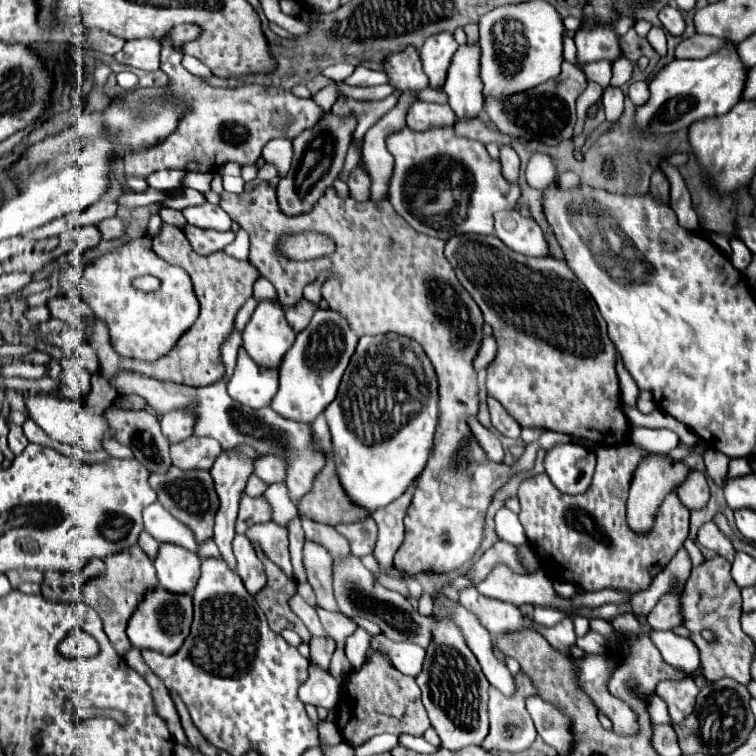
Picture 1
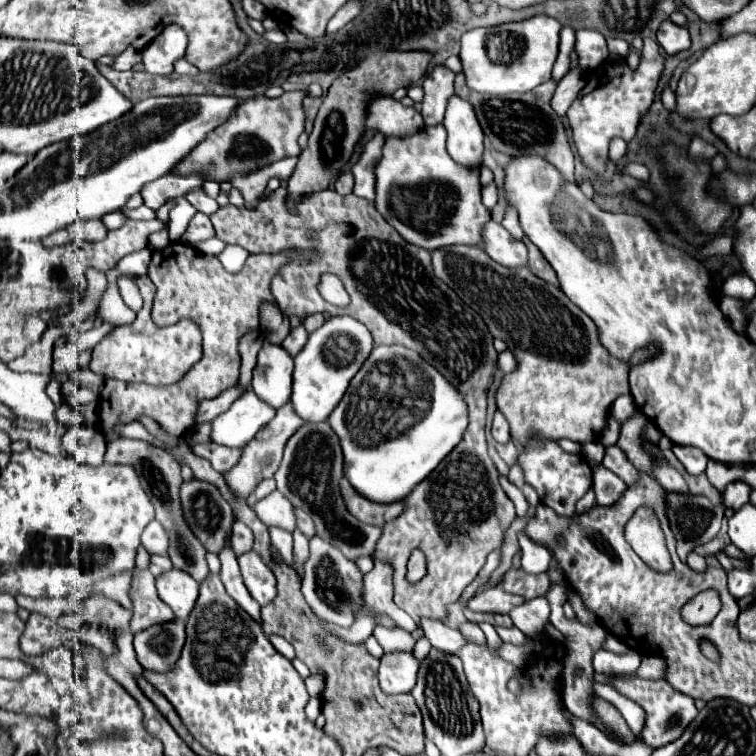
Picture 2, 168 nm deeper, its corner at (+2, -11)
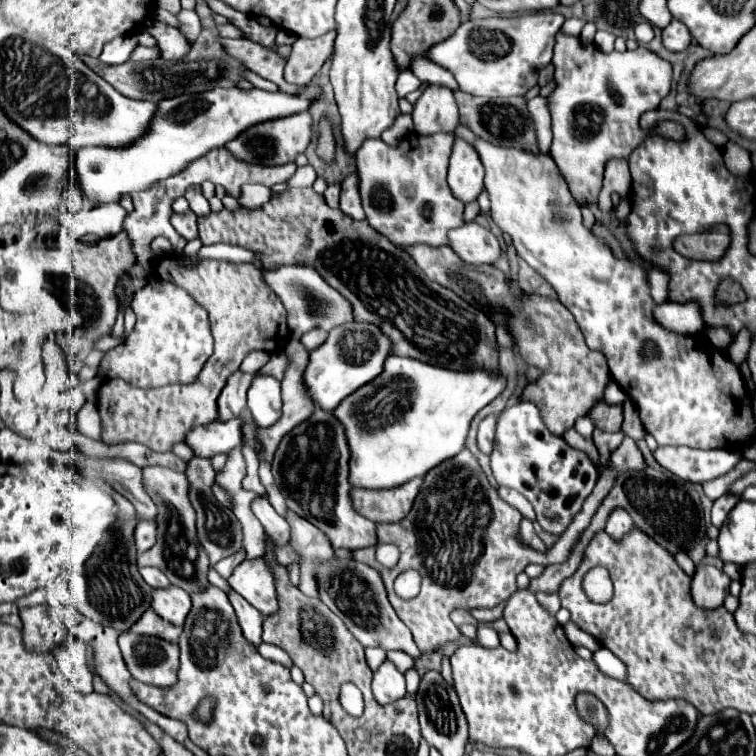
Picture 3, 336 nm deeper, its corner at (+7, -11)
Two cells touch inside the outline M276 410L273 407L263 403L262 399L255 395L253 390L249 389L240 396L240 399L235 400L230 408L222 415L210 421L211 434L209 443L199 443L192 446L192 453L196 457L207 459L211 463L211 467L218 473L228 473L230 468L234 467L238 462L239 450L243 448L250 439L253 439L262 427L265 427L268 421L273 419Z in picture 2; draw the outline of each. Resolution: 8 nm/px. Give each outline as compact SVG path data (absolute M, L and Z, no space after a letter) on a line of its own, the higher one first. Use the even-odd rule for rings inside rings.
M249 389L240 399L235 400L226 412L210 421L210 441L242 449L273 419L275 412L273 407L263 403L263 400Z
M213 442L193 445L192 453L196 457L207 459L215 472L222 474L228 473L240 459L238 448L230 448Z

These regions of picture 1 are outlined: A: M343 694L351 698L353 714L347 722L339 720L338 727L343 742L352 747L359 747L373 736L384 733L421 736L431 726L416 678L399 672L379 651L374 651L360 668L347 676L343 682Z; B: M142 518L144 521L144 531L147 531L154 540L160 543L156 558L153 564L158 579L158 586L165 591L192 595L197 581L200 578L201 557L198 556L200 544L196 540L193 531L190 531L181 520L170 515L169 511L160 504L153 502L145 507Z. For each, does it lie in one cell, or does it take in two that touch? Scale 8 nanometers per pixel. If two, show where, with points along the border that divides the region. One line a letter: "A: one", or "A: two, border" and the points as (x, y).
A: one
B: two, border (160, 544), (163, 542), (176, 543), (197, 553)

